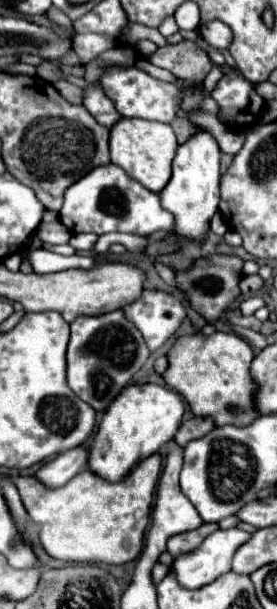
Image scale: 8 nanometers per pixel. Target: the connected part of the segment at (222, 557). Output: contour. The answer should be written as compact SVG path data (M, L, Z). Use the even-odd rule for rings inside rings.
M240 528L216 530L192 554L174 558L172 568L176 570L180 586L194 590L230 572L236 550L250 538L252 534Z

